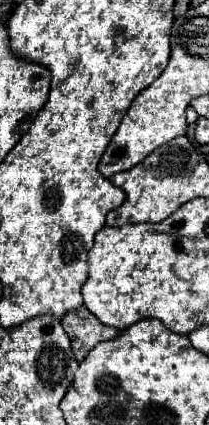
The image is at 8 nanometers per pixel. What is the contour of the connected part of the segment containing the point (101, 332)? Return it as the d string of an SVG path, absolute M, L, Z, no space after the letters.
M85 306L67 312L61 318L61 324L67 336L71 338L71 348L77 362L81 362L89 354L89 350L99 342L113 340L119 334L117 328L109 328L103 322L99 322Z

